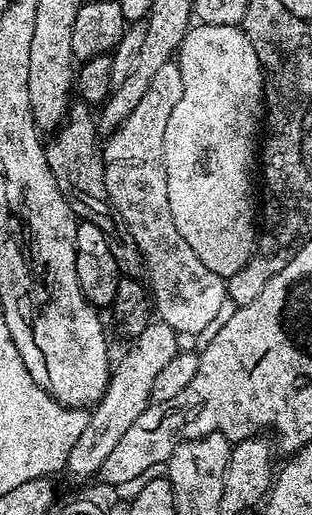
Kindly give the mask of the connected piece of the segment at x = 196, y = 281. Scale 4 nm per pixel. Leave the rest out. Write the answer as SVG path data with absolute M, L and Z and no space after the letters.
M172 60L156 71L156 77L152 80L152 84L148 84L148 92L144 92L140 104L136 104L128 120L124 120L124 124L117 126L113 134L105 139L100 153L104 164L104 184L108 188L110 202L132 232L132 240L136 240L142 259L146 262L144 274L147 279L150 277L148 293L157 317L164 324L171 326L179 336L186 336L186 334L193 336L201 330L209 331L214 326L213 318L223 313L228 299L226 279L212 272L212 268L208 268L204 260L200 260L200 256L196 256L196 252L188 248L188 240L180 236L180 228L176 228L176 220L172 220L172 208L168 204L168 176L164 164L164 128L168 128L168 116L172 116L172 108L176 108L180 96L184 96L184 76L180 76L177 61Z

